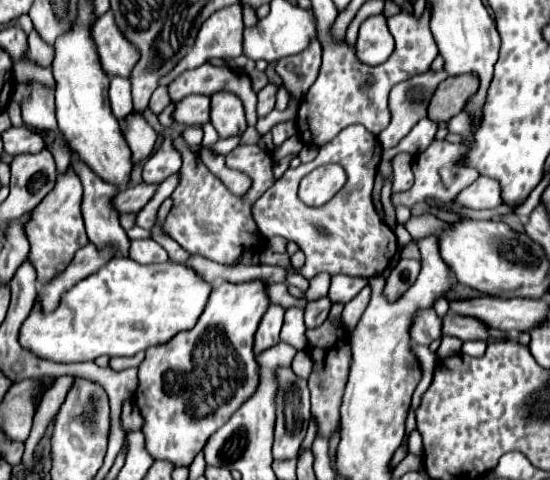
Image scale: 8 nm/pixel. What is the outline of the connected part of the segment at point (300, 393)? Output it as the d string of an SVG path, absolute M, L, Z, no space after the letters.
M279 368L277 426L275 426L275 460L297 458L297 450L309 428L309 388L307 380L293 374L291 368Z

